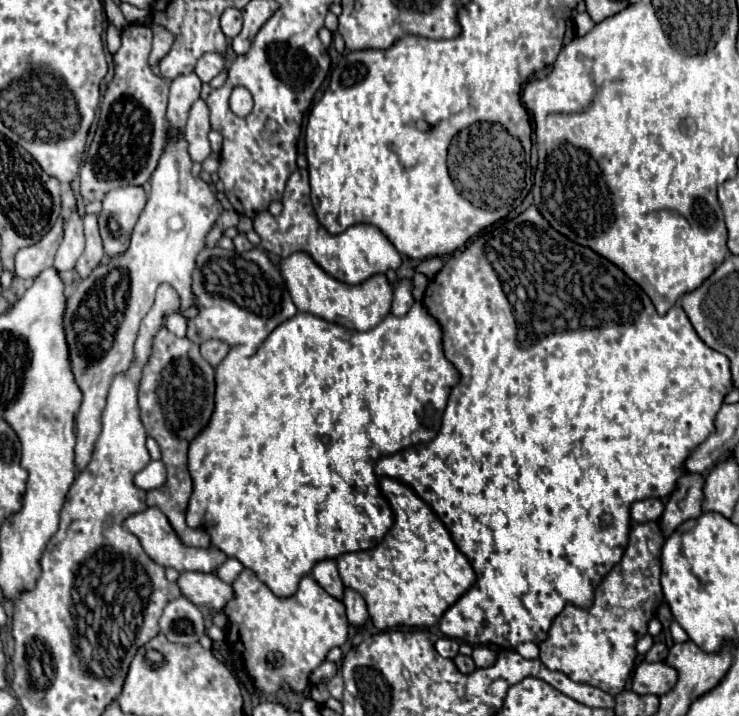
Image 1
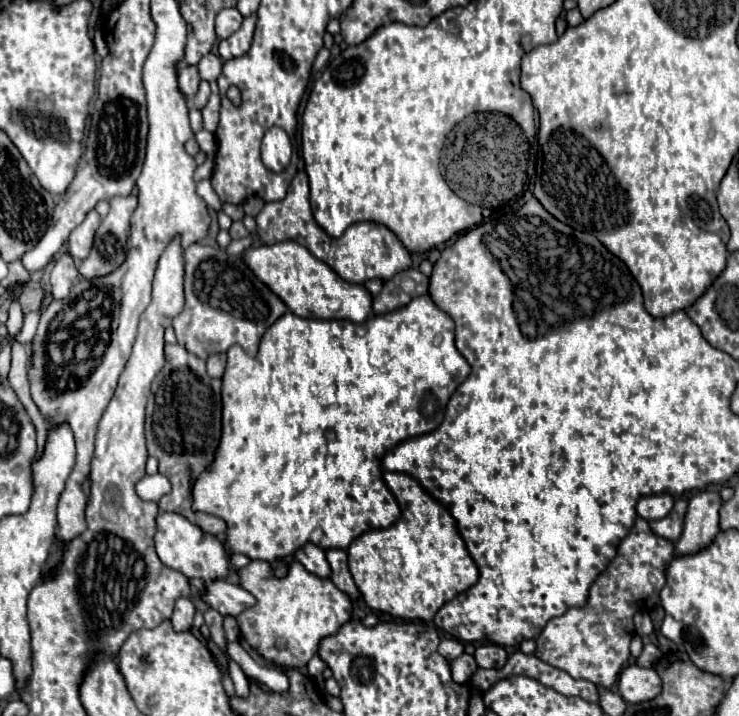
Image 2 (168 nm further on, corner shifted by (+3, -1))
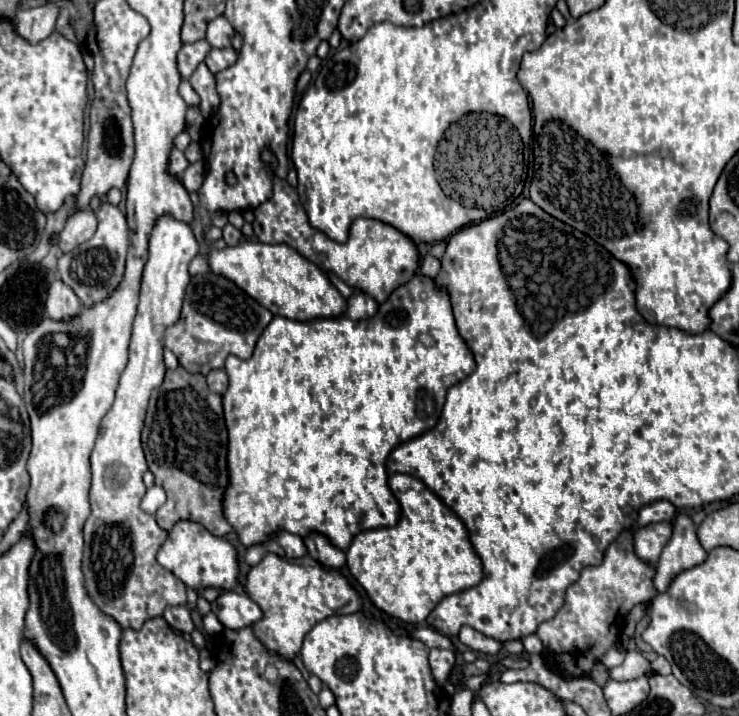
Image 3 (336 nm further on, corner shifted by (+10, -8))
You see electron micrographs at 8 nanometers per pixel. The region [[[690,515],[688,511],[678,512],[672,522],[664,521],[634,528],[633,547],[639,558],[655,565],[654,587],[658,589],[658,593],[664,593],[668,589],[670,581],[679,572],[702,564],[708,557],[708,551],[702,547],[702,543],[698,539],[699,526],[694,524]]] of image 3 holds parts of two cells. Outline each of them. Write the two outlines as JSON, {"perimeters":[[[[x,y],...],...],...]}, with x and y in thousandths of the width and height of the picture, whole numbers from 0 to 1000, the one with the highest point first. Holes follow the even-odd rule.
{"perimeters":[[[[931,714],[917,715],[909,728],[909,750],[886,788],[885,820],[890,828],[899,828],[919,799],[950,788],[958,778],[958,770],[945,753],[946,735],[939,732],[934,719]]],[[[893,729],[878,735],[861,735],[857,744],[857,764],[865,779],[886,789],[901,758],[909,750],[911,730]]]]}

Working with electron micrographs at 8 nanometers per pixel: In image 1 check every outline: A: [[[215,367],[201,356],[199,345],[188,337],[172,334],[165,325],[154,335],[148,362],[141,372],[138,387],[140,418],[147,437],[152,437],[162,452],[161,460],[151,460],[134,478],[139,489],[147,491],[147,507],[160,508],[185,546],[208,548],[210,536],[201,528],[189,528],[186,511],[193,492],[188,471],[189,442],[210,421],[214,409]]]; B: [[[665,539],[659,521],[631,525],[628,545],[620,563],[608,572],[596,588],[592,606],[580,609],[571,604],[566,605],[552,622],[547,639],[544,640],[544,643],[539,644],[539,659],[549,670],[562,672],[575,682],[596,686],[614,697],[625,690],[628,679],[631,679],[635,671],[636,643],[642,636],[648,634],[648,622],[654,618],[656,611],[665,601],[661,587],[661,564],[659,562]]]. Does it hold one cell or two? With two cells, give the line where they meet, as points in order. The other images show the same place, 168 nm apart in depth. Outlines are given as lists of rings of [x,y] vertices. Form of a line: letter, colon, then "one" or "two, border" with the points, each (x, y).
A: two, border (161, 458), (166, 475), (164, 482), (161, 486), (147, 491)
B: one

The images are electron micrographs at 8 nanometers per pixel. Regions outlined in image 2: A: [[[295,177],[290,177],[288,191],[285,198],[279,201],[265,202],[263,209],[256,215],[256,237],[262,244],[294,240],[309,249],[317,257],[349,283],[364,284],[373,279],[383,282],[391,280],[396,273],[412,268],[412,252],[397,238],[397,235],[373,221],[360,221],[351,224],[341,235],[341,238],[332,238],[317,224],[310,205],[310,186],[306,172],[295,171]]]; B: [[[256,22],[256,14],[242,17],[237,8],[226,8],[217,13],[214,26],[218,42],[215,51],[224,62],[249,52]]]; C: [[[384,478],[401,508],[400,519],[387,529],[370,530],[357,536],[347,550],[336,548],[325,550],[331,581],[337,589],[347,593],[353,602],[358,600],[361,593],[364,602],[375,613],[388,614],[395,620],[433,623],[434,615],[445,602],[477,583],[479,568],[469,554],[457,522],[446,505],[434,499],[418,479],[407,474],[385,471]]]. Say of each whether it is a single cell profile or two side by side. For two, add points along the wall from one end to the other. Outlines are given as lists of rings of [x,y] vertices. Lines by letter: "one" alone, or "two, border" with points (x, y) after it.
A: one
B: two, border (244, 17), (235, 32), (218, 40)
C: two, border (346, 550), (348, 570), (360, 592)

